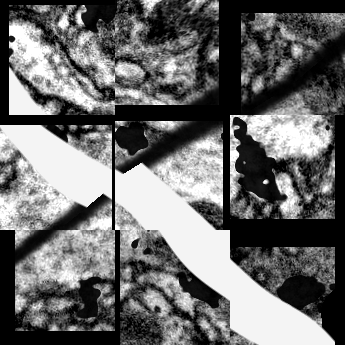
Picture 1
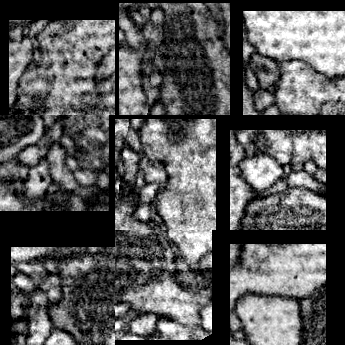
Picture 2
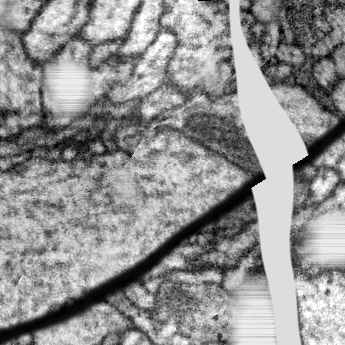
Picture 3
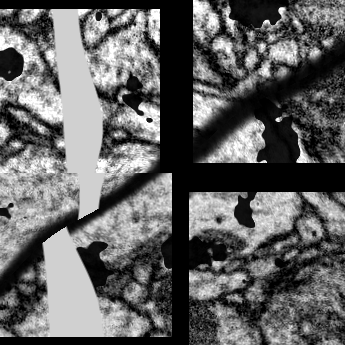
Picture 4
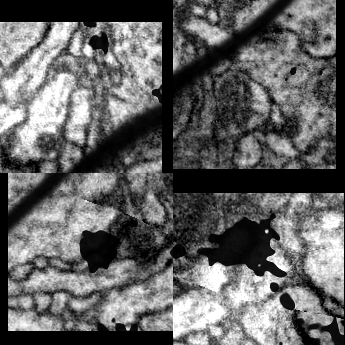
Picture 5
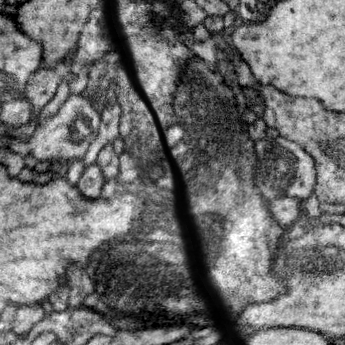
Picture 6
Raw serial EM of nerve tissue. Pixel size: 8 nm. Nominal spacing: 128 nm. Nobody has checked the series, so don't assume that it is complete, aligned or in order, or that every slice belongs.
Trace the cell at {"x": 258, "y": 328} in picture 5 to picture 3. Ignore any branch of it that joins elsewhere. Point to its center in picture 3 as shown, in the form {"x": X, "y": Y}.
{"x": 334, "y": 312}

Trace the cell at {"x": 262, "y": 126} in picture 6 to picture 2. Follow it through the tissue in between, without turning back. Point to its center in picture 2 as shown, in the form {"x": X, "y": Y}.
{"x": 262, "y": 99}

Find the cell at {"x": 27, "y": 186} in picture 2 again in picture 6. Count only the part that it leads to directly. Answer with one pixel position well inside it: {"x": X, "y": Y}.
{"x": 92, "y": 182}

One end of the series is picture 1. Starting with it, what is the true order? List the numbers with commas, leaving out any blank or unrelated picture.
1, 4, 3, 5, 6, 2

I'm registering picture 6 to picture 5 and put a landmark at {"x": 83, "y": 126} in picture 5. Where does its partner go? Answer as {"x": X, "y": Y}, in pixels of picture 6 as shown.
{"x": 118, "y": 103}

